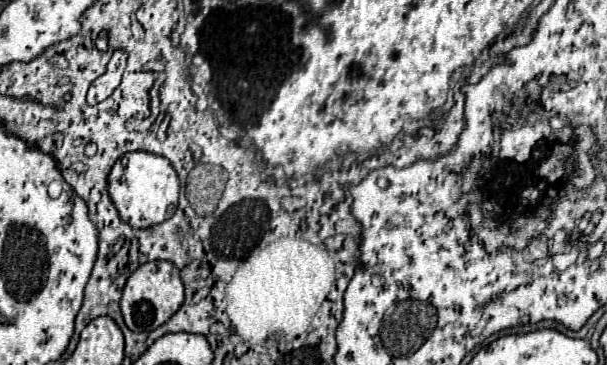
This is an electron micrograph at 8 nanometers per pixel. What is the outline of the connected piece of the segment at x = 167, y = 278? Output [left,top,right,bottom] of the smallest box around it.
[121,262,185,332]

